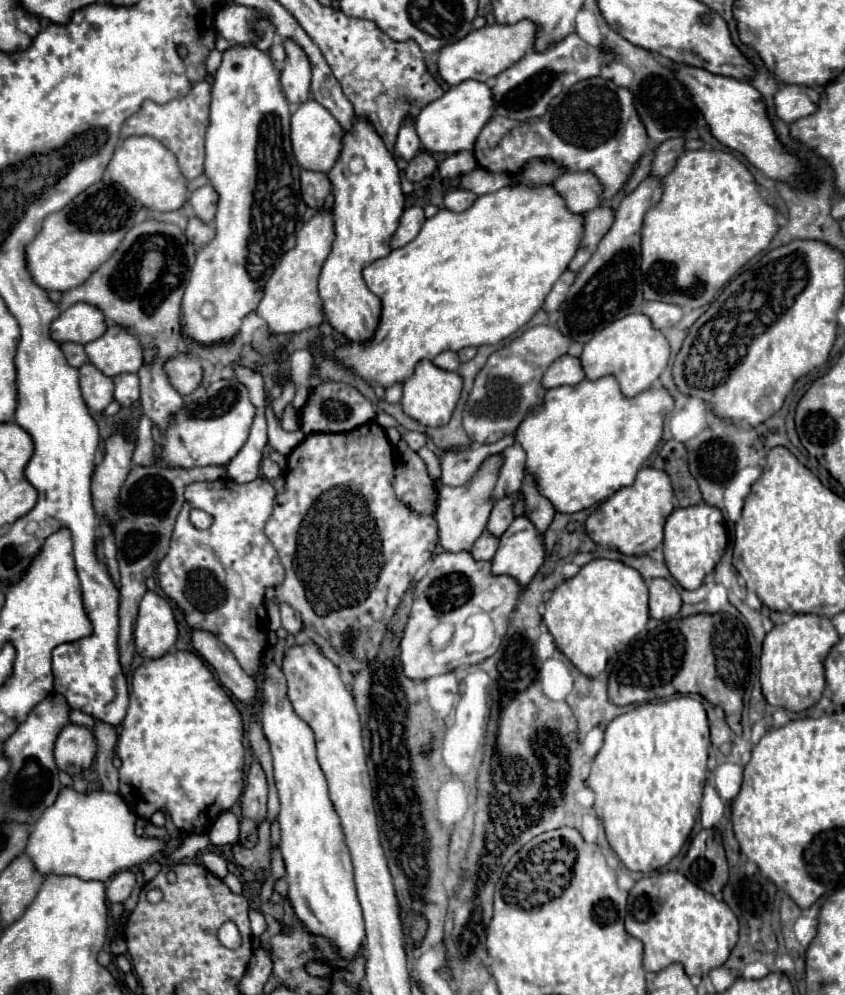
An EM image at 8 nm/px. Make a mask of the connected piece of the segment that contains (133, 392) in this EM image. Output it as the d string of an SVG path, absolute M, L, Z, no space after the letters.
M121 373L119 377L113 377L113 381L115 381L115 399L121 403L121 407L139 401L139 377L135 373Z

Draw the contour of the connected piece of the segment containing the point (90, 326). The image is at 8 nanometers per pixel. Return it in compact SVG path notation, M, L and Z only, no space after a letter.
M71 305L51 323L51 337L59 343L75 341L87 345L107 331L107 321L95 305Z

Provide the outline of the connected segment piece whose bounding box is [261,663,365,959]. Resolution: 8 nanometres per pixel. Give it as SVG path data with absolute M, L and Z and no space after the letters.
M275 663L263 669L261 723L271 747L275 785L281 801L281 853L287 869L289 901L295 915L311 933L321 933L331 939L339 953L345 959L351 959L365 941L361 905L353 883L351 855L347 853L347 845L343 845L339 815L331 805L327 781L315 757L313 733L305 721L295 717L291 701L287 701L287 679Z

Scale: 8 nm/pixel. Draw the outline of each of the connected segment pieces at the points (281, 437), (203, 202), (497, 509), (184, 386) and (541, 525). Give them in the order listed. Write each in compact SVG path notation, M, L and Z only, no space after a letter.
M267 397L265 417L267 417L267 425L269 425L269 445L275 451L279 451L281 455L289 455L295 449L295 445L299 445L305 439L305 435L293 435L293 433L287 433L281 429L279 421L275 419L273 407L271 407L271 397Z
M203 185L203 187L195 189L189 197L189 205L191 205L193 213L203 223L213 223L213 219L215 219L215 201L219 201L219 197L215 197L215 189L211 189L211 185Z
M503 497L503 501L495 501L495 507L493 507L489 523L487 523L487 531L501 537L513 519L515 519L513 501L507 501L507 497Z
M179 355L177 359L169 359L165 363L165 371L169 375L171 385L181 395L193 393L201 385L201 379L203 379L203 367L199 359L189 357L189 355Z
M525 475L523 479L523 485L521 485L521 491L525 493L525 515L533 521L533 525L545 533L545 529L549 527L549 523L553 521L553 515L555 515L555 507L551 505L549 499L545 499L539 489L537 489L537 481L533 479L533 475Z

